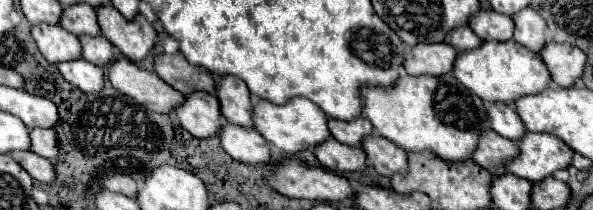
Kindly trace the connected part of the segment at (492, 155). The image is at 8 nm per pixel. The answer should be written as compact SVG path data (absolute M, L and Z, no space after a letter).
M493 130L483 132L483 136L479 136L479 144L475 148L475 154L471 154L471 158L483 166L485 170L489 170L493 176L503 174L503 162L513 158L519 152L517 144L513 140L507 140L503 136L499 136Z

